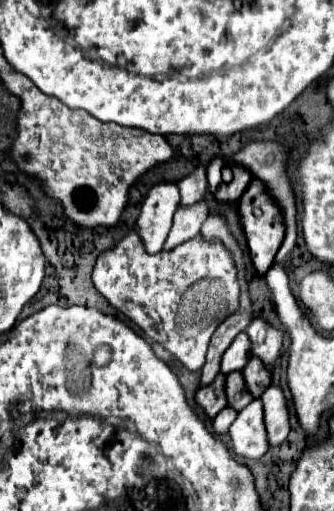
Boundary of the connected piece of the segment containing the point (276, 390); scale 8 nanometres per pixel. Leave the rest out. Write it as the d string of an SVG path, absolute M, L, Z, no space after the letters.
M270 385L262 393L260 399L264 403L264 421L266 421L270 445L278 445L290 433L290 413L288 413L288 403L286 403L284 391L276 385Z

